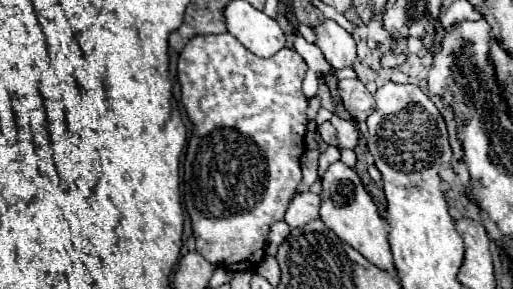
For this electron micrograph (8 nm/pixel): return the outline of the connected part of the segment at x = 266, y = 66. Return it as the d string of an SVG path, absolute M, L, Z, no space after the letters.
M225 32L189 40L177 66L181 100L193 122L193 136L183 162L183 200L193 222L197 252L211 264L231 272L253 270L265 258L265 238L271 224L283 220L303 180L301 156L305 152L309 100L301 84L307 64L293 48L283 48L271 58L259 58Z

